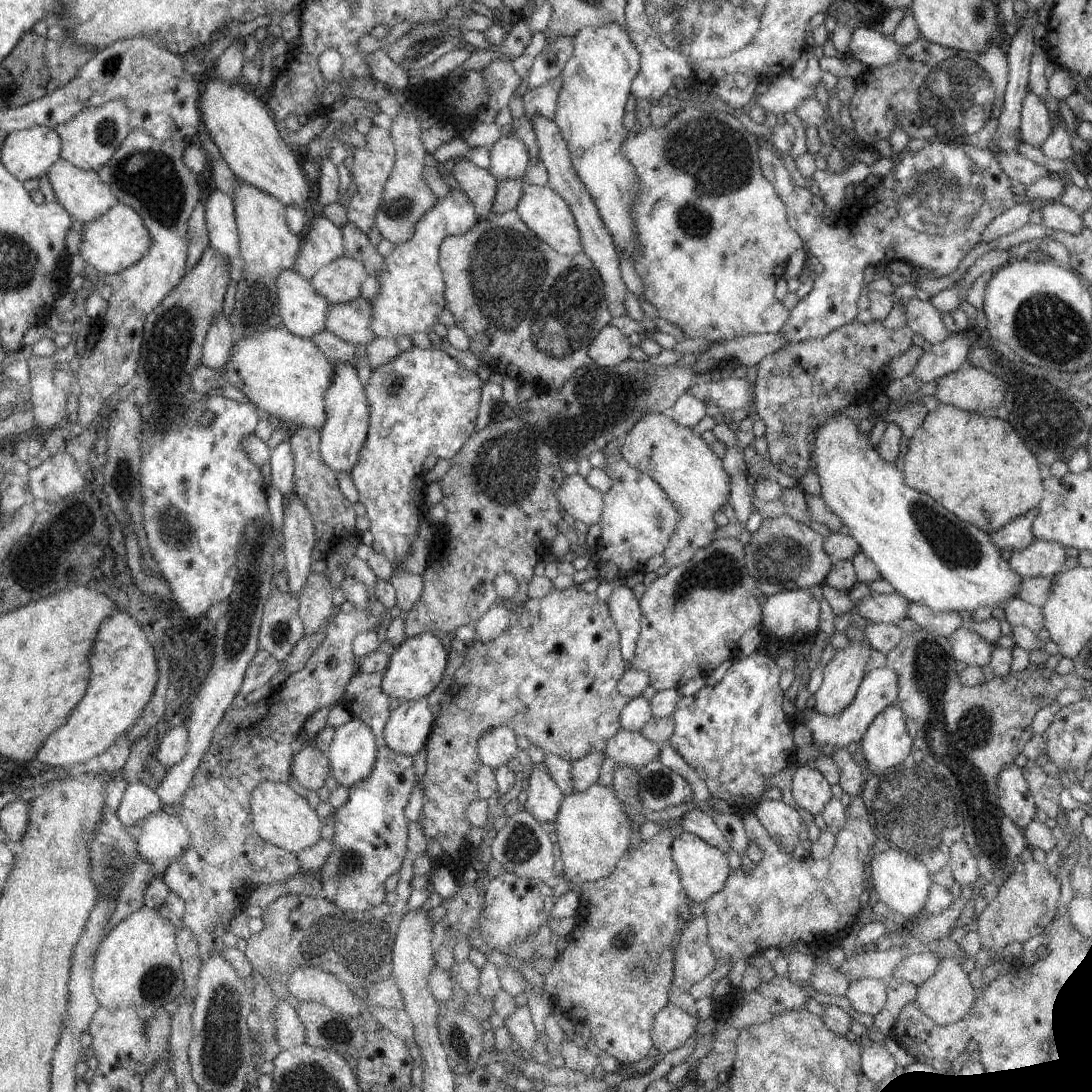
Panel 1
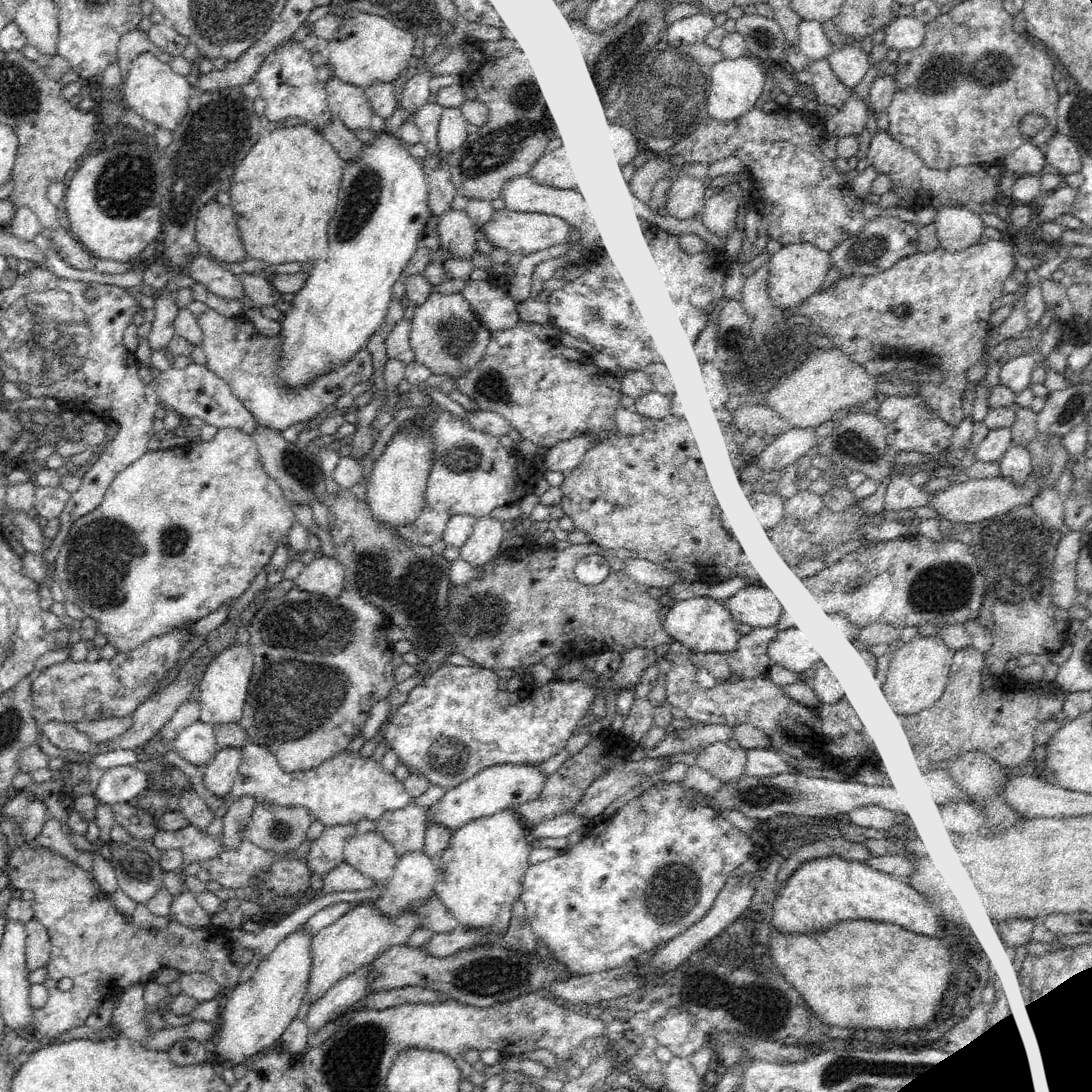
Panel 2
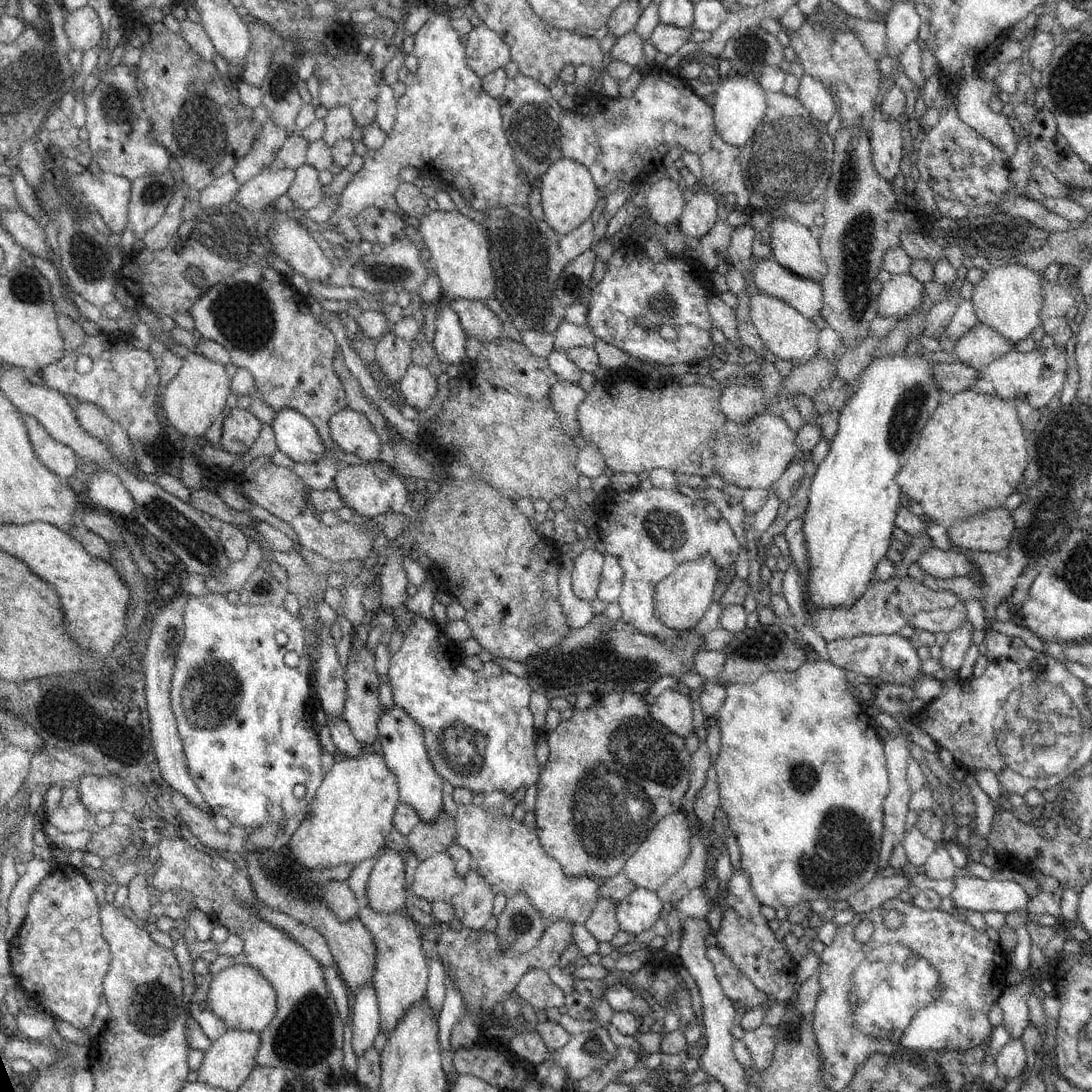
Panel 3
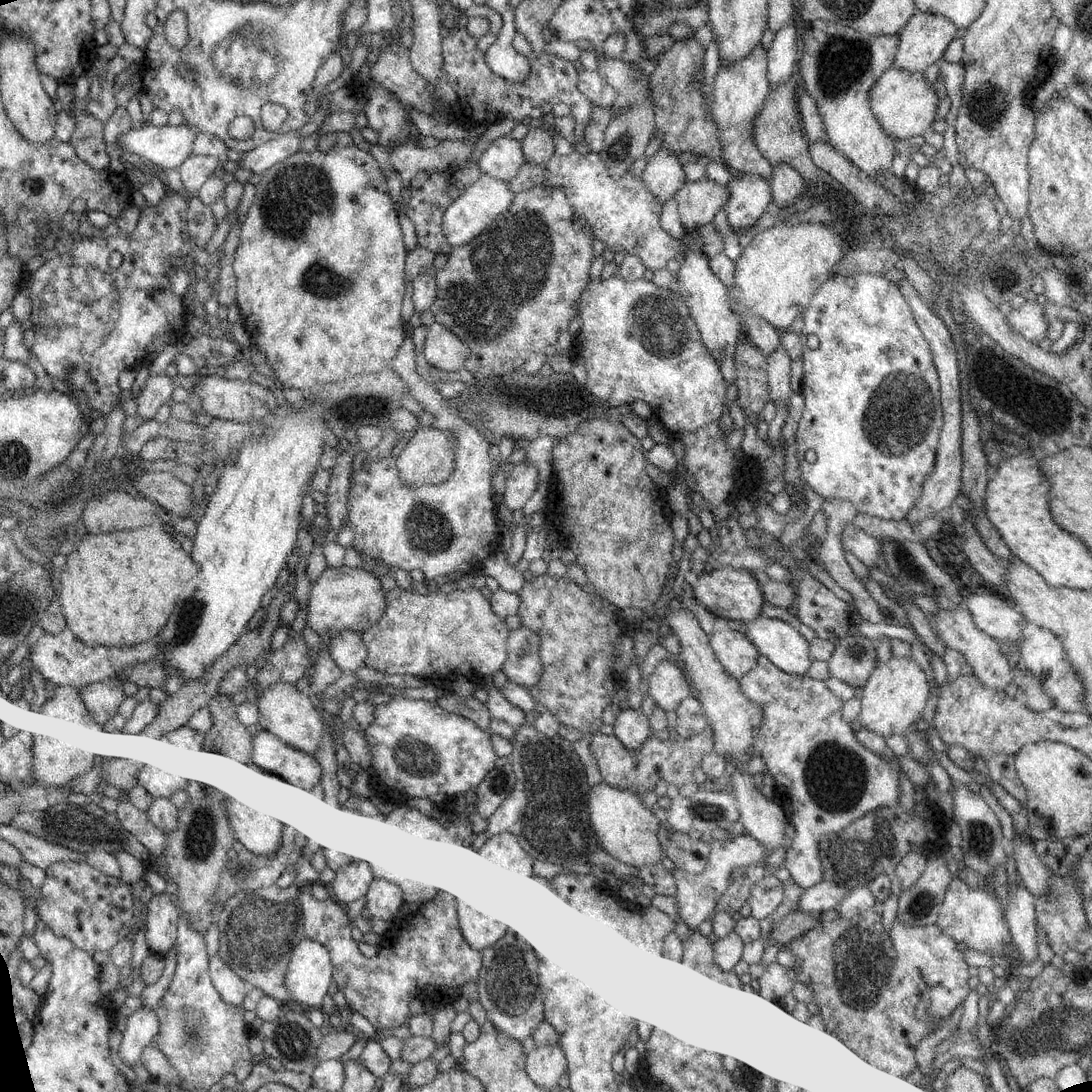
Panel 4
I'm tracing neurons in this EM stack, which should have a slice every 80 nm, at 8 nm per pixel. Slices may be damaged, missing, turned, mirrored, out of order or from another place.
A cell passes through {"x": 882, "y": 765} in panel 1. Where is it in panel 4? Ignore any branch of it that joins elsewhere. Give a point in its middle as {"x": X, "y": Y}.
{"x": 252, "y": 826}

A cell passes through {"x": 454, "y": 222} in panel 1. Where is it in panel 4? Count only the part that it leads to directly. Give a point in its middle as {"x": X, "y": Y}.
{"x": 620, "y": 212}

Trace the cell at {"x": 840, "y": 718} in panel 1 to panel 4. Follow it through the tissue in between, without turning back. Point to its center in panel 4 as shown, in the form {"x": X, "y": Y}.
{"x": 300, "y": 769}

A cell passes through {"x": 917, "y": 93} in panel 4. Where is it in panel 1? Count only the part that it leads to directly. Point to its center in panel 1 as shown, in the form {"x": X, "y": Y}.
{"x": 118, "y": 240}

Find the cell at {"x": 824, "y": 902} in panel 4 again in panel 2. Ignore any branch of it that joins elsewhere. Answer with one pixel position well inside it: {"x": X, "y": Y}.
{"x": 1016, "y": 464}

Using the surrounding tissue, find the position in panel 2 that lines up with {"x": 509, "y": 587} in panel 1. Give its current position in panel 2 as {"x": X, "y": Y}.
{"x": 590, "y": 568}

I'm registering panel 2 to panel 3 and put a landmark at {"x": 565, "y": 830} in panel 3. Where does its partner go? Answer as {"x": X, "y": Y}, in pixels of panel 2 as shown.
{"x": 315, "y": 741}

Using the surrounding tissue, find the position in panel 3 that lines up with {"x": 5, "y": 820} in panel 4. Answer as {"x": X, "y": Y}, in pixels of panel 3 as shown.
{"x": 1052, "y": 236}

